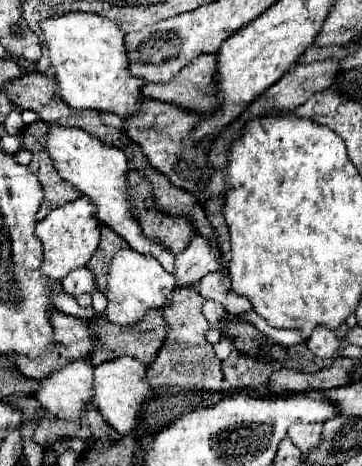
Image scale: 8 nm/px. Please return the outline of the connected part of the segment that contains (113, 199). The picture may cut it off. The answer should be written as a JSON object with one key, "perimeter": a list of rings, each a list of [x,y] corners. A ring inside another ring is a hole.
{"perimeter":[[[50,126],[48,132],[48,156],[54,160],[54,166],[58,170],[58,174],[70,182],[72,186],[76,186],[88,200],[92,200],[92,204],[96,204],[98,212],[98,220],[106,226],[110,226],[112,230],[116,230],[128,244],[132,250],[140,252],[140,254],[150,254],[156,260],[160,260],[160,264],[164,266],[166,272],[174,274],[174,252],[166,246],[162,246],[158,240],[154,238],[146,238],[142,234],[142,228],[138,224],[138,220],[132,214],[132,204],[130,204],[130,194],[128,194],[128,182],[126,182],[126,174],[128,174],[128,158],[126,154],[116,148],[116,146],[106,146],[104,142],[96,140],[96,136],[80,130],[80,128],[64,128],[64,126]]]}

